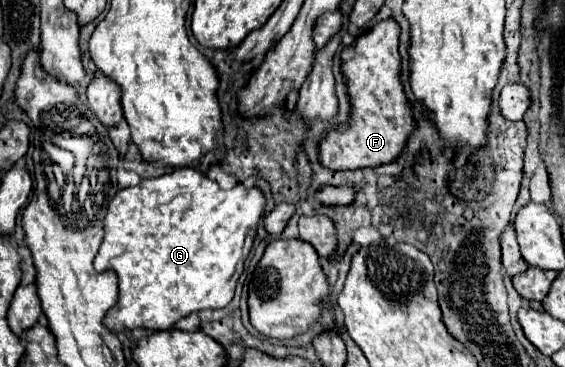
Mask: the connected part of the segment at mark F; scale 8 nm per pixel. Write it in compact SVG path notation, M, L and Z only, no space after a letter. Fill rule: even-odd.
M392 19L378 21L368 33L360 35L354 45L342 51L342 73L348 81L348 93L352 99L352 121L350 125L334 127L320 141L320 163L334 171L378 167L396 161L408 133L416 127L414 109L406 99L400 67L402 57L398 51L400 25Z

